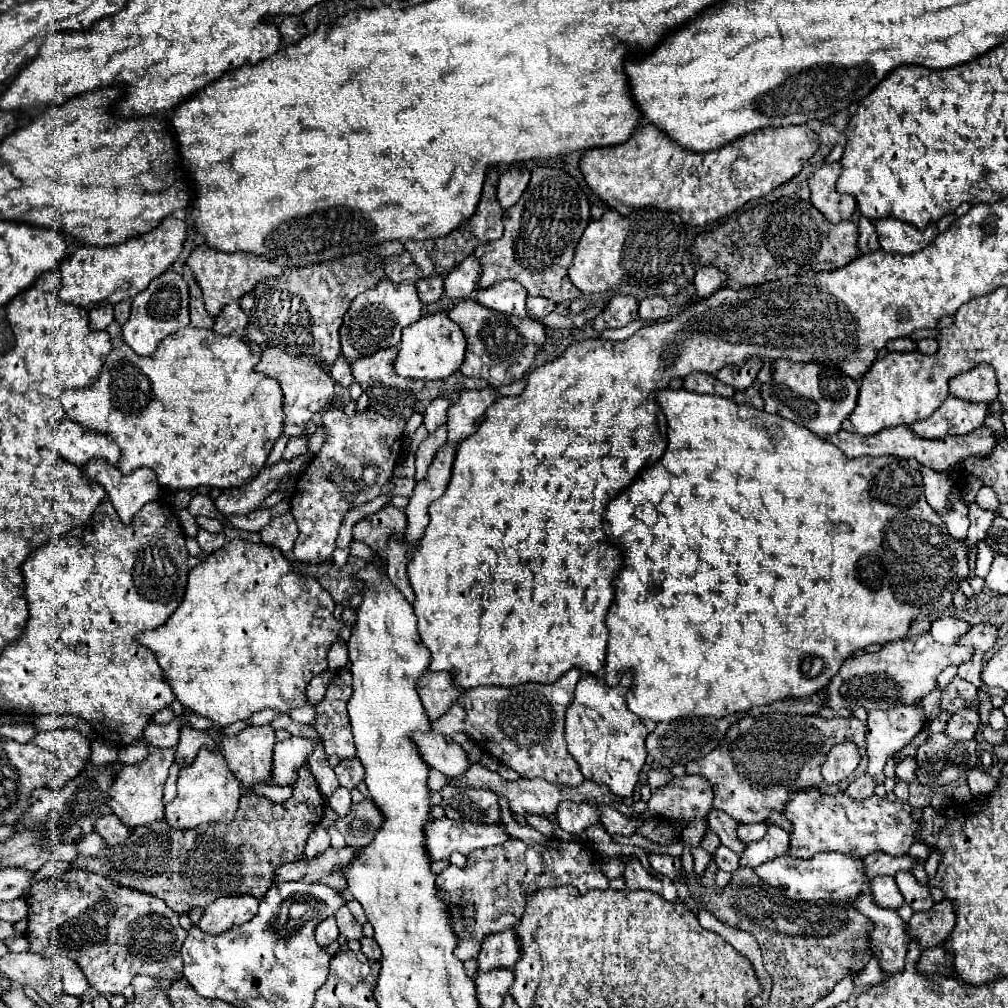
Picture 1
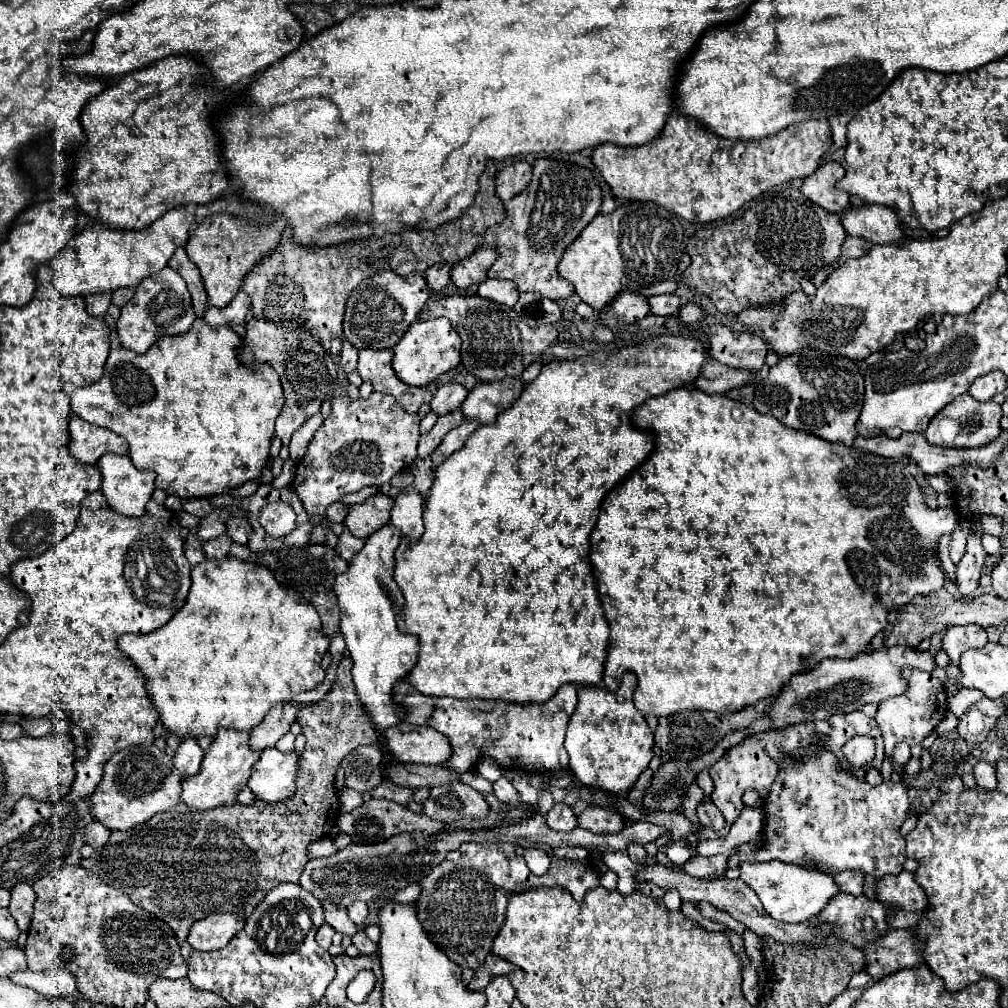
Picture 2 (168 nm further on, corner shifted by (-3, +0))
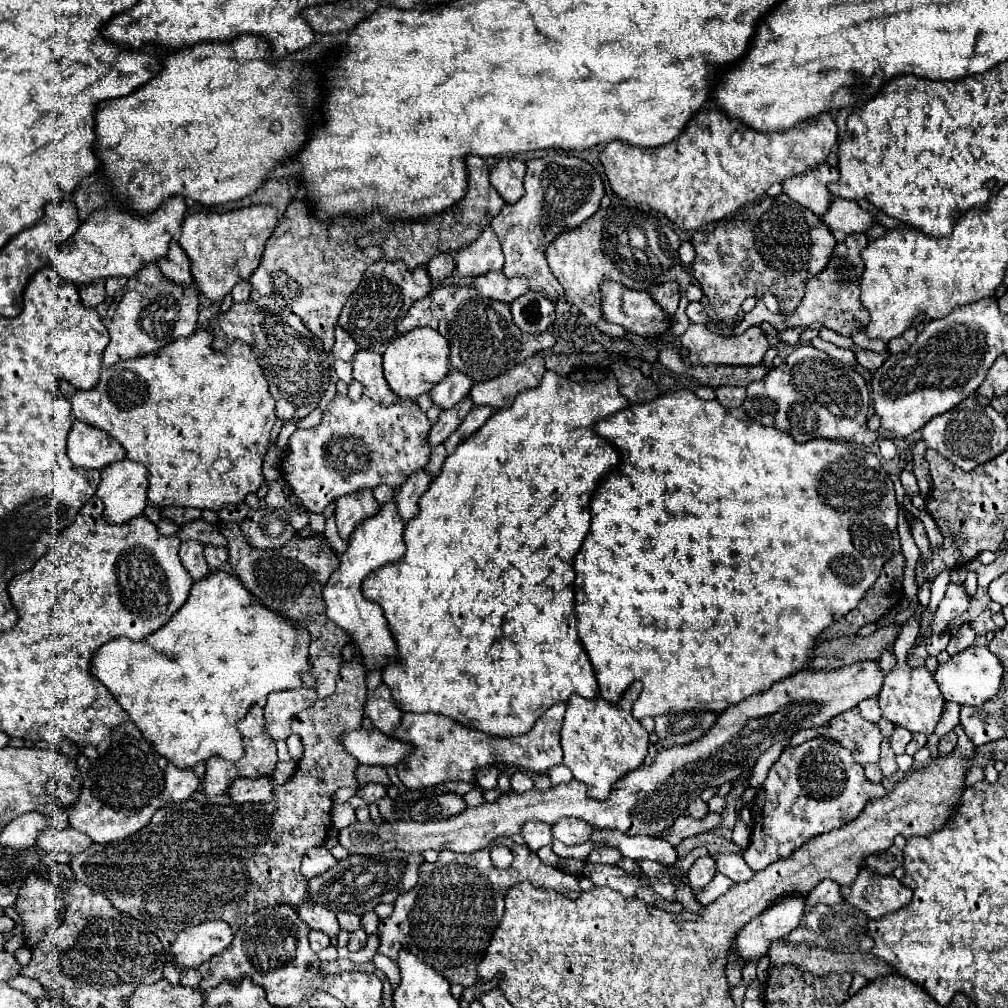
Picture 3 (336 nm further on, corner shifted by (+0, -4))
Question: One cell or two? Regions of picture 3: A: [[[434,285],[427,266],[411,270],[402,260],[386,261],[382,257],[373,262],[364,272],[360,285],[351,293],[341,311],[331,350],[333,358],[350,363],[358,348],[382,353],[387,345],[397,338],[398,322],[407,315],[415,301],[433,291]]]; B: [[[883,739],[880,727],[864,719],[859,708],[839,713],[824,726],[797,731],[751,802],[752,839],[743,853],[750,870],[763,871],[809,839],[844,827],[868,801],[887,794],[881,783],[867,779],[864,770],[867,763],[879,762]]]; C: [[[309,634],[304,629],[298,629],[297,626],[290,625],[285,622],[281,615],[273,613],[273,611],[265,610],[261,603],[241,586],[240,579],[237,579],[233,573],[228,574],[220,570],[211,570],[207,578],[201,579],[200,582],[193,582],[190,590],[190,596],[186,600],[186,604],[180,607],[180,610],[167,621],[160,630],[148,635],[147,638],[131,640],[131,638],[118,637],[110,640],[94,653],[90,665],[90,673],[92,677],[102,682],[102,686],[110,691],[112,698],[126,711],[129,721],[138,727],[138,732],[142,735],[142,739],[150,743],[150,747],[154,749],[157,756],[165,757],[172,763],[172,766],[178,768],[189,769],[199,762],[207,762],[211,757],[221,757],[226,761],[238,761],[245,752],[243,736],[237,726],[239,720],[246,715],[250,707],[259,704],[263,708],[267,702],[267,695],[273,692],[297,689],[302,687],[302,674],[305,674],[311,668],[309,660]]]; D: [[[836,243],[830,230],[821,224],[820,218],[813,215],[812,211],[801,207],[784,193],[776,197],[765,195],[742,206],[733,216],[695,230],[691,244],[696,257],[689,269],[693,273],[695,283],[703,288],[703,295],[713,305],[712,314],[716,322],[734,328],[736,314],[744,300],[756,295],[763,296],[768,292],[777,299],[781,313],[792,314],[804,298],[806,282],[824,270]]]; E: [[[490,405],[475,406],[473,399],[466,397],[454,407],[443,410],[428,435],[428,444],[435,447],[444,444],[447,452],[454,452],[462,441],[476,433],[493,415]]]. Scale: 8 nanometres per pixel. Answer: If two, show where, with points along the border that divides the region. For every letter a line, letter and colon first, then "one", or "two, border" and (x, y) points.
A: two, border (338, 324), (353, 338), (358, 347)
B: two, border (790, 746), (816, 736), (829, 737), (840, 742), (863, 766)
C: one
D: one
E: two, border (474, 405), (460, 424), (444, 443)

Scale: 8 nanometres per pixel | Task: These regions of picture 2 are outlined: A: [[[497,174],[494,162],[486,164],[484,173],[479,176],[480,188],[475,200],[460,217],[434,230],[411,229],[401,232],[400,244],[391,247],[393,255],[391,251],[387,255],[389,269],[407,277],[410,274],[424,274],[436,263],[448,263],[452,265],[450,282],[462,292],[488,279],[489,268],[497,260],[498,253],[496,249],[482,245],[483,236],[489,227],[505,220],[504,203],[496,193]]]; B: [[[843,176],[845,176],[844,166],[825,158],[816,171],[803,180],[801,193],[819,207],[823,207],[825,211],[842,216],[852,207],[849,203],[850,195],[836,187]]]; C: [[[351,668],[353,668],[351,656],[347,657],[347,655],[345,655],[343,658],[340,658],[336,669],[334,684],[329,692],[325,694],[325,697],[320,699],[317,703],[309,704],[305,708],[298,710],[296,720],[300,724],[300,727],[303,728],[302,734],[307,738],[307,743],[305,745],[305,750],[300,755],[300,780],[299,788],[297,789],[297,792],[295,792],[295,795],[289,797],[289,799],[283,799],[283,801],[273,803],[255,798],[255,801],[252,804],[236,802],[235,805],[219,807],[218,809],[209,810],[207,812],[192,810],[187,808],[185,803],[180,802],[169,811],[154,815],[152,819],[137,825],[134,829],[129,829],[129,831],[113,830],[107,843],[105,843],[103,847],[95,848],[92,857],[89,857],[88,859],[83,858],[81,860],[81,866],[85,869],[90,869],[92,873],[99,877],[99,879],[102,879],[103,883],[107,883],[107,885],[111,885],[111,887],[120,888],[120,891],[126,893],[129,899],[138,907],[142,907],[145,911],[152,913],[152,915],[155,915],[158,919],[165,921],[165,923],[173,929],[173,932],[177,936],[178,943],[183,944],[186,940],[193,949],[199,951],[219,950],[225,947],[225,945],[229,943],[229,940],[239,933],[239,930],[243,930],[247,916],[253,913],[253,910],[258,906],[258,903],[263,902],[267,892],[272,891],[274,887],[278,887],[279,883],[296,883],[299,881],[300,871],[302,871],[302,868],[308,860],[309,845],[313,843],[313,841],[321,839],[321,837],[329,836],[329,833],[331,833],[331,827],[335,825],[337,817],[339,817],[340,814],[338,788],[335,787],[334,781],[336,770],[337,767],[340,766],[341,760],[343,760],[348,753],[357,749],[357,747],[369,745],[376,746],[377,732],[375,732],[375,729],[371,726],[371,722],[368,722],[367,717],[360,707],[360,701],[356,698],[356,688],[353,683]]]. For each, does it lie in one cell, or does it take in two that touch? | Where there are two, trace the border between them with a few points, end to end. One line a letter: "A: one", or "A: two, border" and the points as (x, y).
A: two, border (481, 243), (469, 256), (458, 260), (452, 266)
B: one
C: two, border (245, 918), (235, 912), (211, 912), (203, 918), (199, 918), (190, 927), (186, 940)

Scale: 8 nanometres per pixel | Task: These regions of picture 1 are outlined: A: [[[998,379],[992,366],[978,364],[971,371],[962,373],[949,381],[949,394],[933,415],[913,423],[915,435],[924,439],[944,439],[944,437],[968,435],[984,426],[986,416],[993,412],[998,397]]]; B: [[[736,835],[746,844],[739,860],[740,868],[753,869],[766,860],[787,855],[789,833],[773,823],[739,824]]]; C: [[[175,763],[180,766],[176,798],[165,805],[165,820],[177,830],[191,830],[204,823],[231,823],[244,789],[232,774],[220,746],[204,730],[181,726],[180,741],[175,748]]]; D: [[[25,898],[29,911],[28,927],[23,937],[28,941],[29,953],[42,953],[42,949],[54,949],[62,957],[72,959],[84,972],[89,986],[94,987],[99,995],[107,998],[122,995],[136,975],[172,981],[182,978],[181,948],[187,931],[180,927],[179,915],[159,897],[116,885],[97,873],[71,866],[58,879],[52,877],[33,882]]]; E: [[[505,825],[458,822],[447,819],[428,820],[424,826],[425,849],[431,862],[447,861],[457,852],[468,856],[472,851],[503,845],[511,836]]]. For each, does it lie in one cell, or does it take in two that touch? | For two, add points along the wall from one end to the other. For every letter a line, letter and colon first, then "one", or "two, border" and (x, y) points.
A: two, border (949, 394), (951, 393), (960, 399), (985, 402), (992, 405)
B: two, border (769, 824), (761, 838), (746, 844)
C: two, border (217, 745), (213, 747), (203, 746), (188, 765), (180, 768)
D: one
E: one

